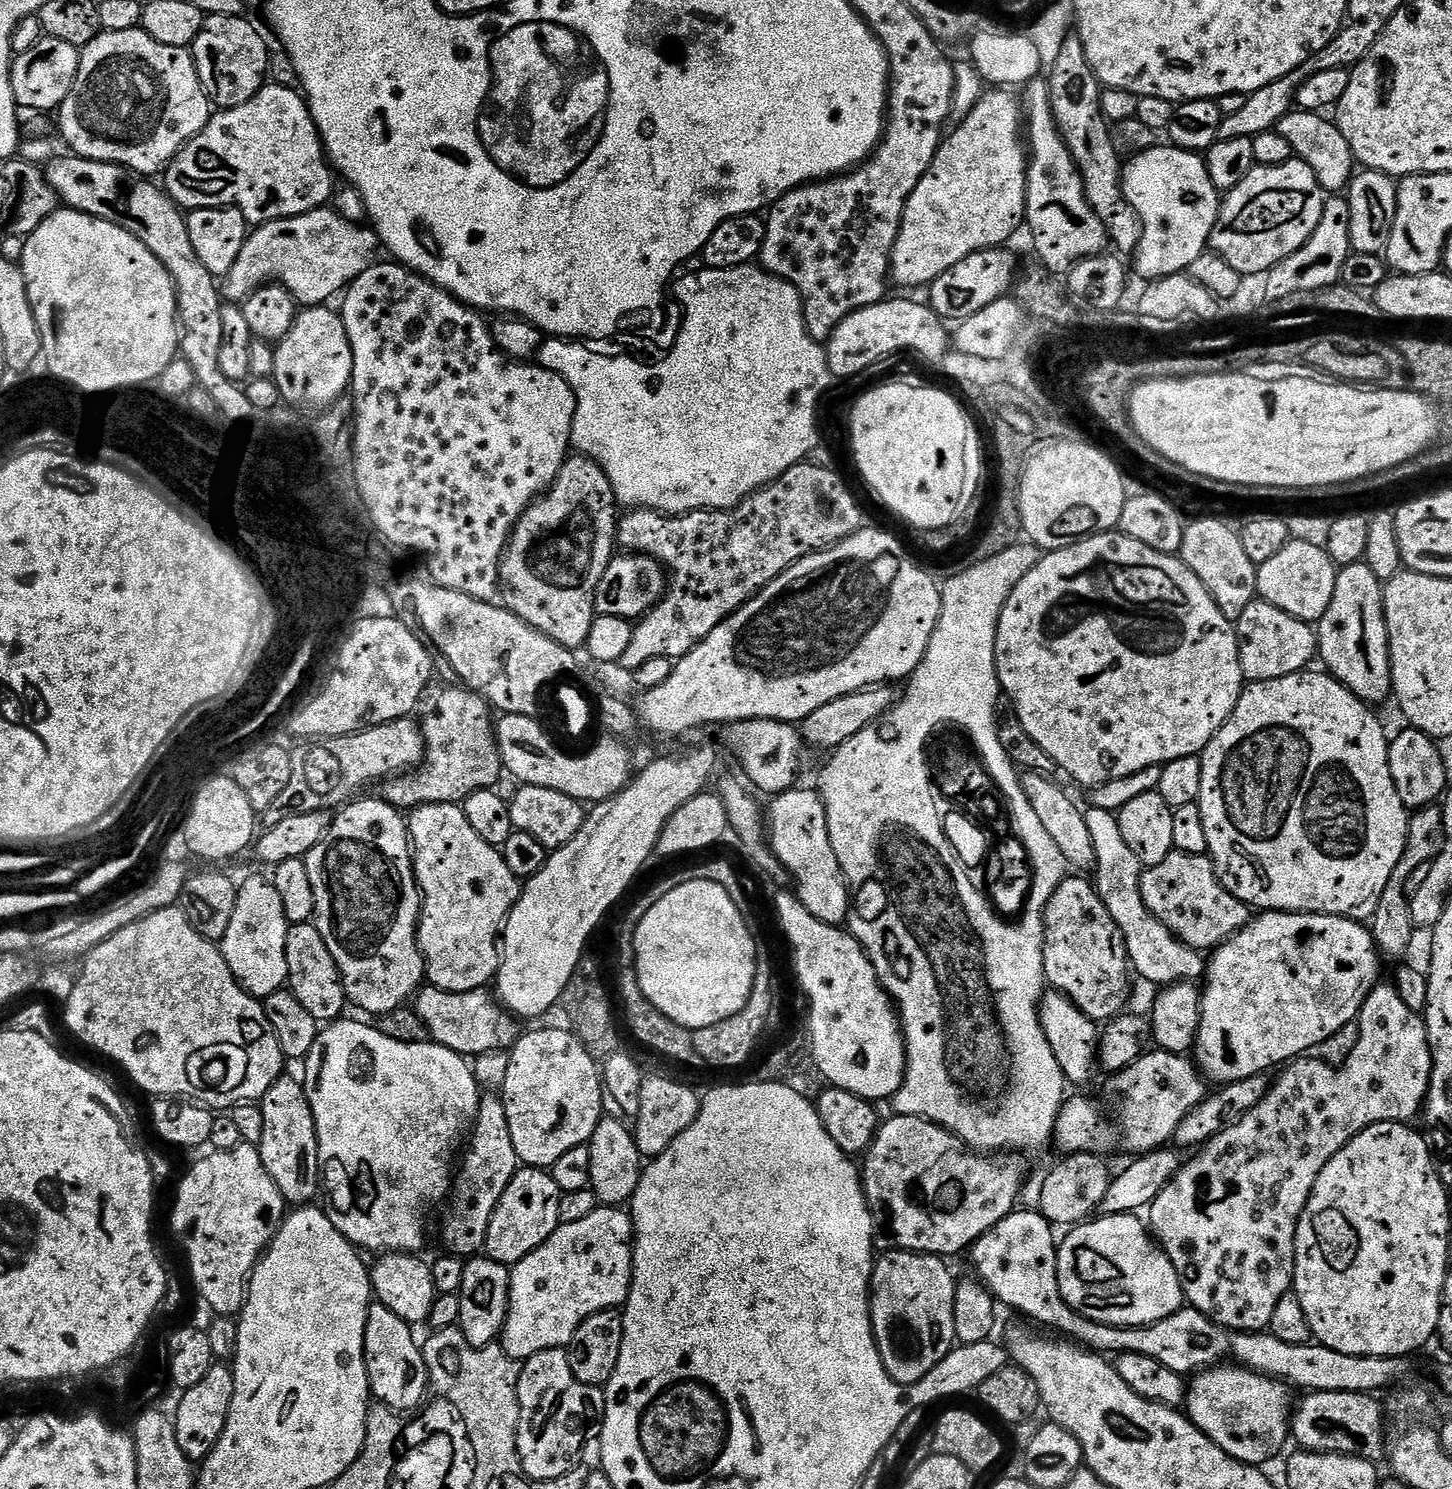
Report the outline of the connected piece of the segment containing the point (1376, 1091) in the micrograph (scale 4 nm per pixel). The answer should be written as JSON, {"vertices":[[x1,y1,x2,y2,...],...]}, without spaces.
{"vertices":[[1381,982,1372,989,1372,992,1366,998,1363,1008,1360,1009,1360,1014,1358,1017,1358,1023,1361,1030,1361,1036,1358,1038,1358,1044,1354,1047,1353,1053,1350,1054,1346,1062,1340,1067,1329,1067,1328,1064,1319,1058,1297,1058,1287,1065,1283,1069,1284,1072,1281,1074,1277,1080,1273,1079,1271,1081,1268,1092,1265,1096,1261,1098,1258,1102,1258,1106,1254,1106,1249,1112,1245,1112,1235,1124,1232,1124,1228,1128,1223,1128,1213,1140,1208,1141,1207,1144,1203,1145,1195,1153,1196,1156,1193,1160,1185,1159,1181,1163,1180,1168,1176,1171,1176,1176,1169,1182,1169,1184,1164,1187,1164,1189,1158,1194,1158,1198,1154,1198,1154,1202,1147,1209,1146,1216,1150,1221,1150,1231,1158,1241,1161,1248,1163,1248,1164,1253,1170,1258,1170,1262,1174,1262,1174,1270,1178,1270,1178,1278,1180,1279,1180,1285,1184,1288,1184,1299,1187,1301,1191,1307,1197,1308,1202,1314,1206,1314,1206,1318,1210,1318,1214,1323,1221,1324,1222,1327,1227,1328,1234,1332,1262,1332,1265,1331,1270,1322,1270,1318,1274,1318,1274,1306,1278,1306,1278,1298,1285,1296,1287,1292,1293,1291,1294,1281,1296,1278,1296,1227,1300,1221,1300,1215,1304,1213,1304,1207,1306,1202,1310,1198,1310,1194,1314,1190,1314,1182,1318,1182,1318,1174,1322,1174,1322,1170,1326,1166,1326,1162,1330,1162,1330,1158,1334,1158,1334,1154,1338,1154,1338,1150,1342,1150,1342,1146,1346,1146,1349,1142,1359,1134,1362,1130,1366,1130,1370,1126,1375,1124,1390,1124,1393,1122,1412,1122,1412,1119,1419,1117,1421,1115,1422,1109,1424,1107,1424,1099,1428,1093,1428,1083,1430,1082,1430,1074,1432,1073,1432,1055,1430,1054,1430,1046,1426,1042,1426,1026,1424,1025,1423,1015,1414,1010,1410,1010,1410,1006,1406,1006,1406,1002,1402,1002,1400,997,1400,991,1394,987,1391,983]]}

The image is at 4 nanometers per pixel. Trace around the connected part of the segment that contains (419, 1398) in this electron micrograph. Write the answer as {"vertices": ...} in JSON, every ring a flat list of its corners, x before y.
{"vertices":[[379,1302,372,1303,366,1318,364,1335,368,1387,371,1395,379,1403,391,1408,397,1414,415,1413,425,1403,430,1392,424,1349,421,1341,419,1339,416,1341,416,1336,412,1332,415,1332,413,1325,398,1318,394,1310,390,1310,385,1304]]}

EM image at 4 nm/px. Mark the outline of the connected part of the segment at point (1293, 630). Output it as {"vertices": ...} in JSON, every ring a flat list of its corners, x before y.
{"vertices":[[1257,598,1250,602,1242,618,1235,621,1234,627,1245,681,1286,678,1295,672,1305,671,1311,665,1308,663,1317,659,1318,636,1313,625,1286,614,1286,610,1278,610,1278,606,1265,600]]}

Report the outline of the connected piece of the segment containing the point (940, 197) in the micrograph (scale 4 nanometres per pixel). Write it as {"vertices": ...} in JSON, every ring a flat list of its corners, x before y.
{"vertices":[[1012,90,985,91,974,110,957,124,960,125,941,139,934,162,930,162,930,170,922,174,922,182,914,186,914,194,910,194,906,202,890,257,893,285,901,284,904,288,935,285,942,274,959,269,975,252,1007,245,1007,240,1025,223,1029,155,1022,135,1022,104,1017,93]]}

